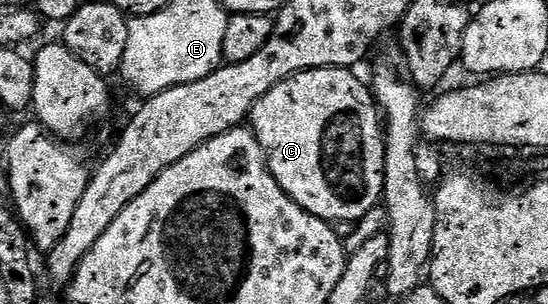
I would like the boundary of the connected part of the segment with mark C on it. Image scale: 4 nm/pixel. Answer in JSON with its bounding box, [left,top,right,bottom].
[248,68,386,225]

